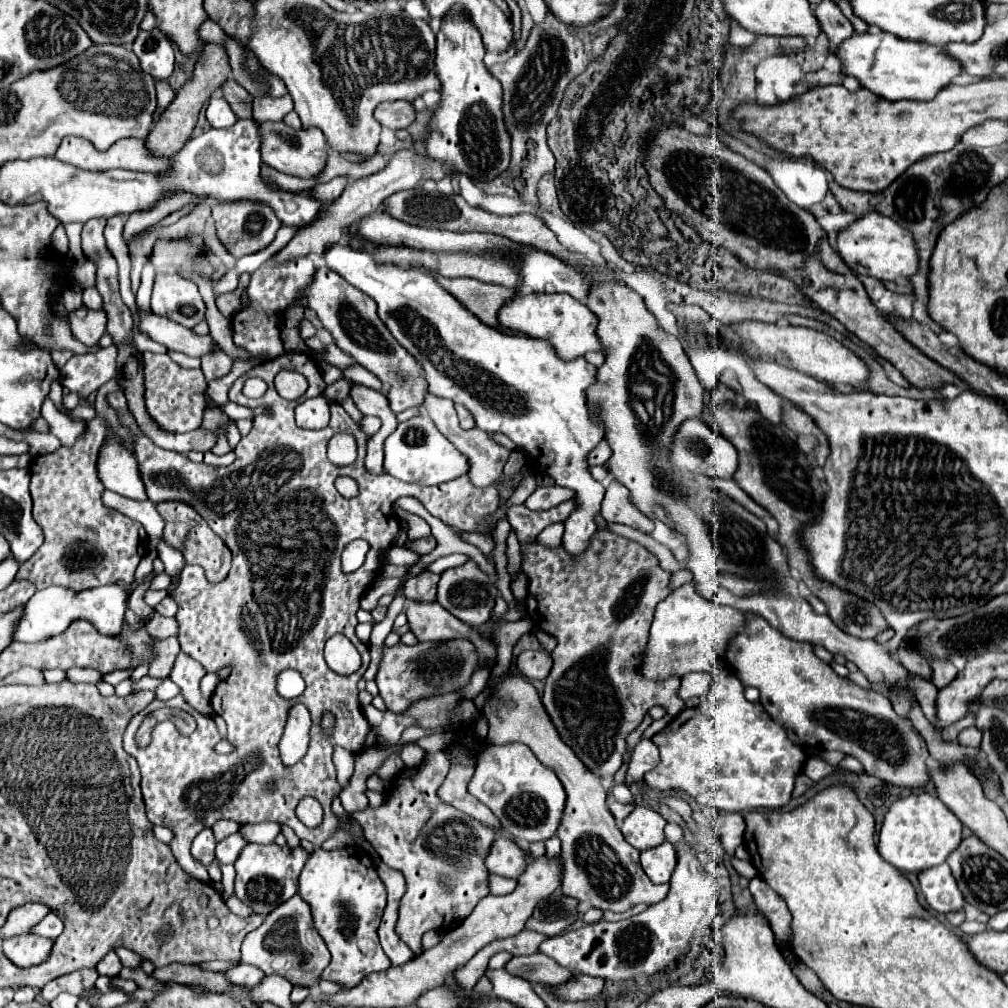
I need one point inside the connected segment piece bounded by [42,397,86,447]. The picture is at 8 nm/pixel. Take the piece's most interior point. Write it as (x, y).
(61, 425)

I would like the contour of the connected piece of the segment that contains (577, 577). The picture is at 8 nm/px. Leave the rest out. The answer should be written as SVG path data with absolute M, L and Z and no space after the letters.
M596 531L590 541L590 549L586 549L586 553L578 559L566 555L562 545L546 549L540 543L534 543L526 549L526 557L522 557L522 571L528 577L526 609L532 623L536 629L540 627L558 641L552 651L554 667L546 679L542 695L544 707L550 711L562 741L576 753L576 757L596 777L604 781L612 779L622 767L628 733L642 723L652 705L666 707L670 717L676 717L686 707L684 701L678 699L678 677L652 681L640 673L654 609L670 593L670 573L660 569L658 559L640 543L628 541L612 531Z

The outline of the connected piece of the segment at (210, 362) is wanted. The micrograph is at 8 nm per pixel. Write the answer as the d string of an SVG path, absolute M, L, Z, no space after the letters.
M214 345L212 353L202 355L202 371L207 382L224 377L230 371L230 365L232 359L218 345Z

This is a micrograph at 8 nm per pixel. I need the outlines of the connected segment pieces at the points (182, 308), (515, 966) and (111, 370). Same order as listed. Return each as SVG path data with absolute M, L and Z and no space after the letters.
M158 273L154 277L150 307L154 313L162 313L162 317L170 317L190 329L204 319L206 311L196 283L176 273Z
M544 953L514 957L506 965L506 971L526 981L546 981L548 985L562 985L562 983L572 981L574 977L568 969L562 969L554 959L550 959Z
M114 345L84 355L74 355L60 371L62 385L80 397L80 405L88 405L88 395L116 375Z

